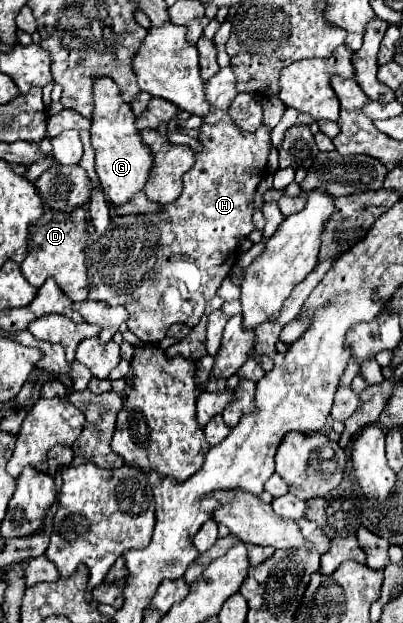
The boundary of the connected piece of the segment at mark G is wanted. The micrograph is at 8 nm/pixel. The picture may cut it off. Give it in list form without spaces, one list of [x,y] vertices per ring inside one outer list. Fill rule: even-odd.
[[[97,78],[93,84],[93,116],[91,116],[91,146],[95,150],[95,170],[99,182],[115,206],[125,204],[135,192],[141,192],[151,170],[151,150],[141,142],[135,130],[135,116],[123,102],[117,84],[111,78]]]

